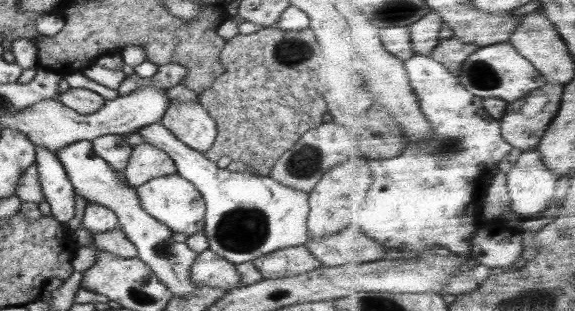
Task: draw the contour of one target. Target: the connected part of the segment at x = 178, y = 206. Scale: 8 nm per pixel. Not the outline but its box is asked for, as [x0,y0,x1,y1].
[136,174,205,237]

